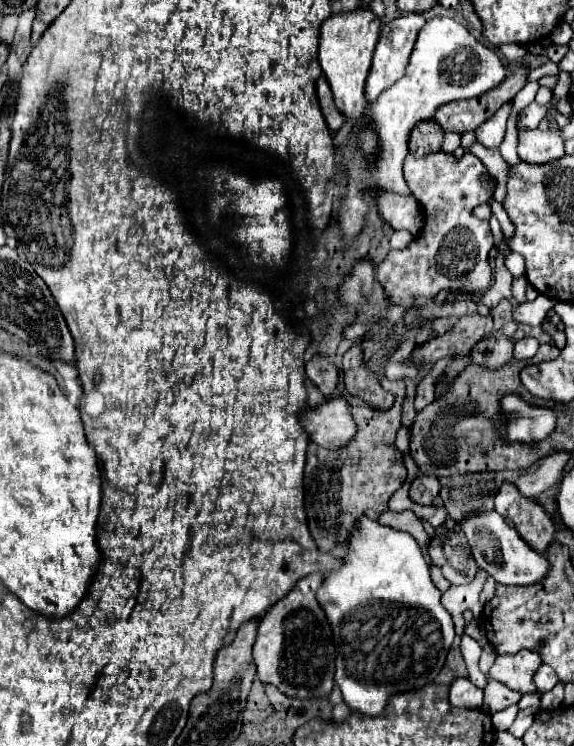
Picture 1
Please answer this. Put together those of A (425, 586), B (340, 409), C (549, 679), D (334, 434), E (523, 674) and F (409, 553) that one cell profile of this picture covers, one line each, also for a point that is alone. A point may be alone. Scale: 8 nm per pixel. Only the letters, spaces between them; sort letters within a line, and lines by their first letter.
A F
B D
C
E

